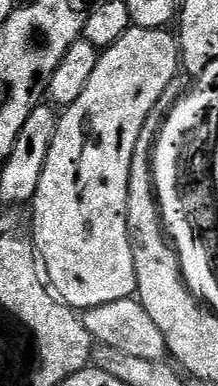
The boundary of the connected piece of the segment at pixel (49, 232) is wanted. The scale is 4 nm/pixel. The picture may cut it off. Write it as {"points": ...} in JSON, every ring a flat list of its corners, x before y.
{"points":[[132,27,120,35,116,43,99,52,96,71,92,71,88,87,84,87,76,103,61,110,56,135,48,147,48,159,34,192,32,236,53,292,75,311,128,301,138,292,136,263,132,259,132,243,128,235,128,183,132,155,152,107,156,107,168,83,172,83,179,73,178,39,173,32]]}

